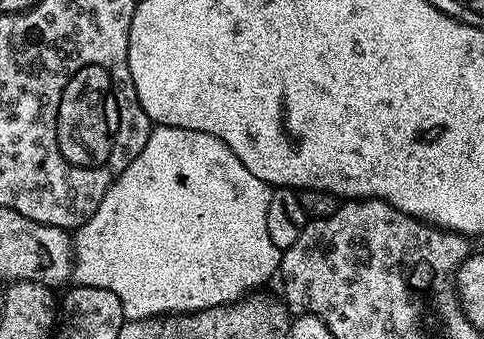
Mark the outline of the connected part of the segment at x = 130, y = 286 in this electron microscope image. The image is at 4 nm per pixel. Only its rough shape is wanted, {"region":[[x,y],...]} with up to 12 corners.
{"region":[[156,125],[75,230],[129,321],[275,278],[273,186]]}

